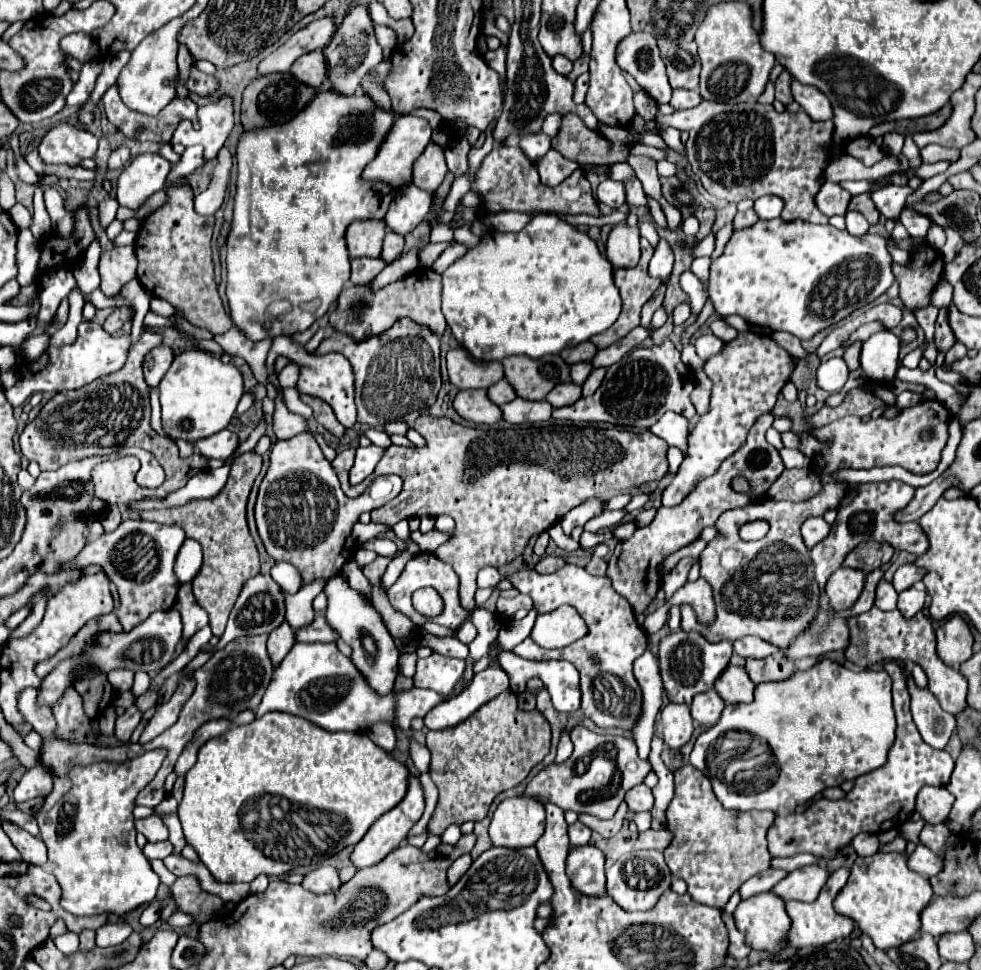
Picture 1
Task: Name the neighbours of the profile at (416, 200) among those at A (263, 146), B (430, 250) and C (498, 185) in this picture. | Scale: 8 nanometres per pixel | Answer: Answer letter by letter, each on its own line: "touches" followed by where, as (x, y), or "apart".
A: touches (389, 205)
B: apart
C: apart

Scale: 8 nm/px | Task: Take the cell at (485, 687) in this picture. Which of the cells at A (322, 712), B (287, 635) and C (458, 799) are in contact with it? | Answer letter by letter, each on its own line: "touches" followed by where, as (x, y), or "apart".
A: touches (433, 707)
B: apart
C: touches (471, 714)

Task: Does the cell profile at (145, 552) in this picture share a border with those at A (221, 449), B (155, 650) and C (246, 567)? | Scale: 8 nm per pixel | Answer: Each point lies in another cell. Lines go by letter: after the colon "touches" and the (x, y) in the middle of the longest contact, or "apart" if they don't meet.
A: apart
B: touches (143, 621)
C: touches (166, 524)

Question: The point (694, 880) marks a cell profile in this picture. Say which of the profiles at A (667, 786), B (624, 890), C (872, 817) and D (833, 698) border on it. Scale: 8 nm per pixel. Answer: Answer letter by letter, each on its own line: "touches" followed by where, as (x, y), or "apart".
A: touches (670, 801)
B: touches (667, 865)
C: touches (766, 837)
D: touches (720, 801)

